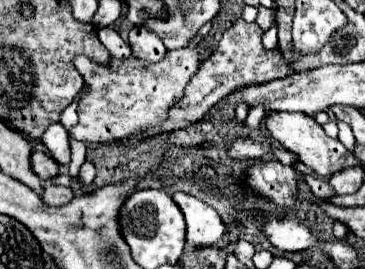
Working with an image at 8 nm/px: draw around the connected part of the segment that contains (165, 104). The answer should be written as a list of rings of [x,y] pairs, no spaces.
[[[191,47],[167,51],[157,63],[147,63],[131,55],[127,59],[111,57],[109,63],[101,65],[79,55],[73,59],[73,65],[81,73],[89,91],[81,97],[77,107],[79,123],[69,133],[73,139],[87,143],[113,143],[139,133],[139,129],[145,129],[147,125],[167,121],[167,109],[183,95],[189,77],[193,77],[199,69],[197,51]]]

